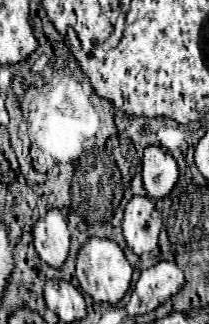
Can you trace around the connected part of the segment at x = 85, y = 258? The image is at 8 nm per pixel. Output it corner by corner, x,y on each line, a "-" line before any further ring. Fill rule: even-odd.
91,237
81,247
81,251
77,255
77,279
79,279
79,285
87,295
91,295
99,303
117,305
131,287
131,275
133,275
133,267
125,259
119,245
115,241
111,241
111,239

